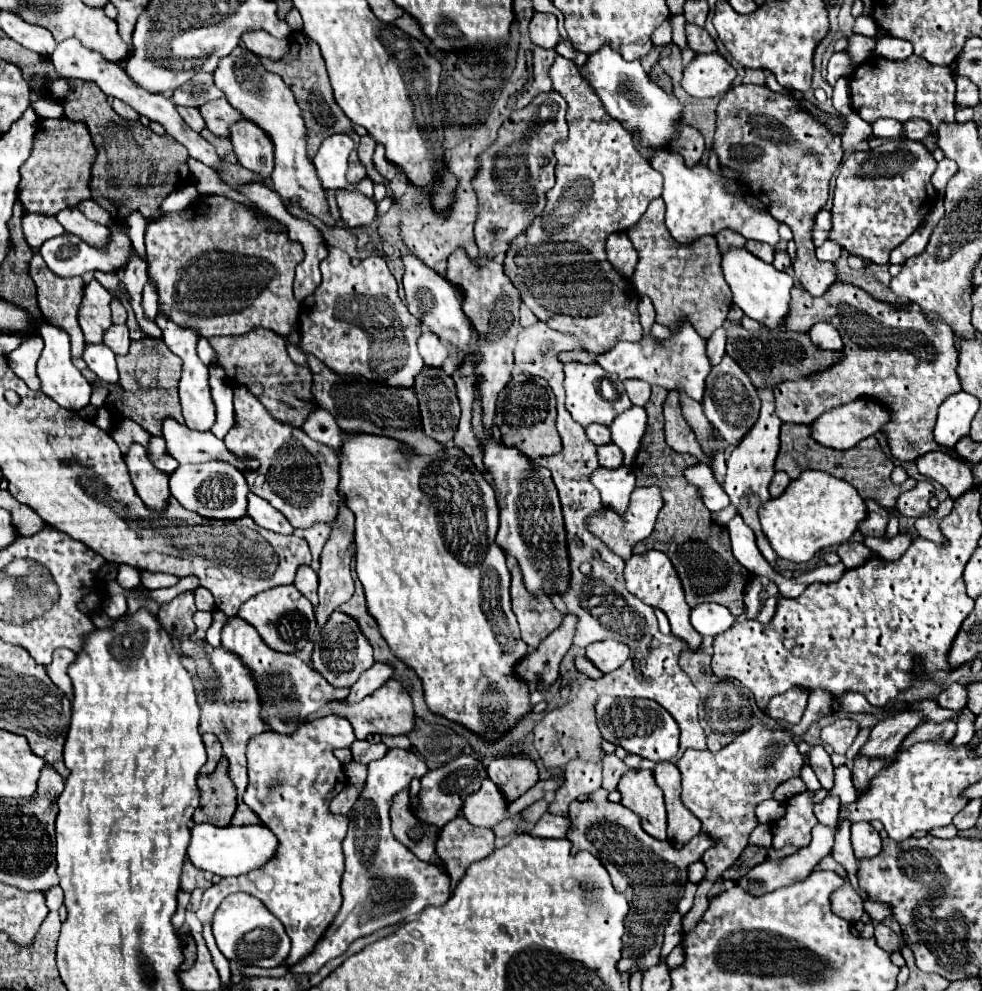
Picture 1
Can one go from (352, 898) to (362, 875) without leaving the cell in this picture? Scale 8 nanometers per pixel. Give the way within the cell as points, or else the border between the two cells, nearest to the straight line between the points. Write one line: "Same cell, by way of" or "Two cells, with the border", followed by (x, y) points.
Same cell, by way of (362, 887)

